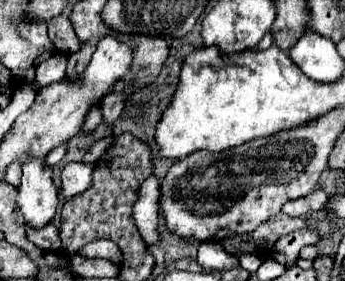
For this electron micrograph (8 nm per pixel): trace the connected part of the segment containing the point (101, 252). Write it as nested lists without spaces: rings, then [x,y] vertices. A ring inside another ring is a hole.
[[[106,239],[86,243],[86,245],[80,247],[76,253],[78,253],[78,255],[84,255],[84,257],[90,257],[90,259],[96,259],[96,257],[110,259],[112,263],[120,265],[120,251],[118,251],[118,245],[112,243],[112,241],[106,241]]]

